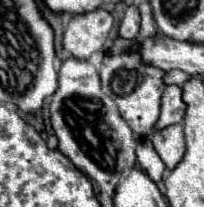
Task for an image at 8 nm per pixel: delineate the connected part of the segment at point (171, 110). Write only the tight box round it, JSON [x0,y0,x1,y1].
[156,85,186,129]

